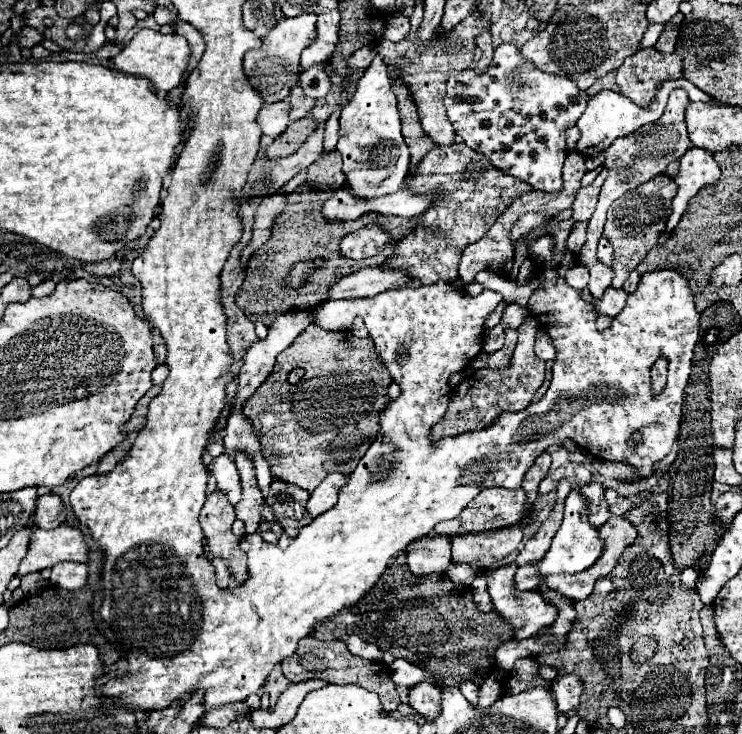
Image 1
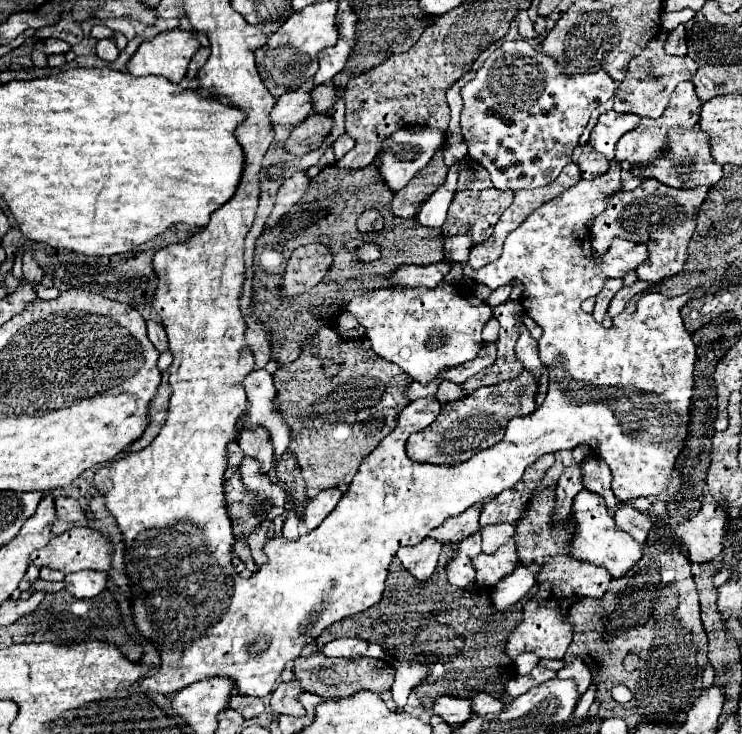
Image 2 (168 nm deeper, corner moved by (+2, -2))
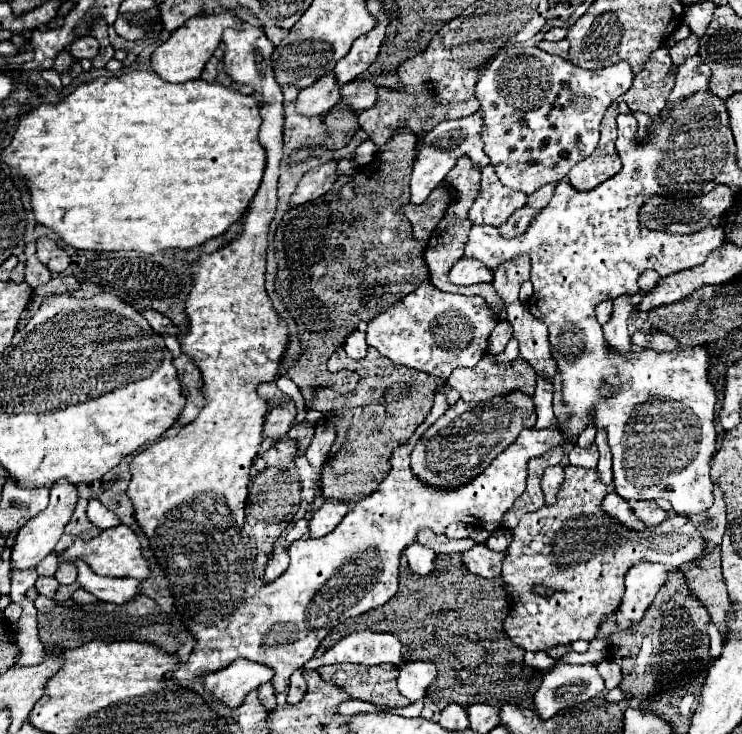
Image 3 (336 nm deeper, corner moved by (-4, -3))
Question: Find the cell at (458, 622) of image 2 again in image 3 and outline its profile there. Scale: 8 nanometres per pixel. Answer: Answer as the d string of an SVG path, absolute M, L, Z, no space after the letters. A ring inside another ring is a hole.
M437 554L437 560L455 560L455 564L433 570L429 576L417 576L411 572L405 556L401 556L399 592L381 608L335 626L321 646L327 650L339 642L341 636L357 630L391 632L401 640L405 660L427 660L437 664L439 676L427 688L427 698L437 706L445 708L453 702L471 706L481 702L533 708L533 694L543 680L543 672L527 668L523 662L525 650L503 634L503 618L511 612L511 600L501 580L469 574L459 554Z

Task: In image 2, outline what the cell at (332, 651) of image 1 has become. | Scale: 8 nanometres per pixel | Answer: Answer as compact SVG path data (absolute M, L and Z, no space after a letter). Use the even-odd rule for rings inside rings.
M321 651L313 653L307 659L295 659L293 661L293 675L299 679L301 689L309 691L319 697L349 697L351 693L357 693L361 689L375 691L389 709L397 709L397 705L391 699L391 685L395 679L395 669L385 661L385 659L369 659L369 657L359 657L359 659L329 659Z

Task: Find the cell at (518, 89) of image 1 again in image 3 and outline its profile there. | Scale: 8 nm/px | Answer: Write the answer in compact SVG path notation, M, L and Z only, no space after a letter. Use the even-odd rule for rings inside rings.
M511 44L505 46L487 64L487 70L477 82L475 94L485 118L485 154L497 170L499 180L515 190L533 194L549 182L563 180L569 170L591 156L599 142L599 124L613 100L619 100L633 84L633 70L627 62L617 62L601 70L583 70L559 56L547 54L537 46Z

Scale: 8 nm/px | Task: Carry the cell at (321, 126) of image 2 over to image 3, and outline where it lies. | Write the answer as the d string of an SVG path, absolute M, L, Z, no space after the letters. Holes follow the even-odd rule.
M343 100L325 116L325 124L329 126L329 138L325 140L325 146L329 146L329 150L337 150L349 144L355 132L361 128L357 114Z

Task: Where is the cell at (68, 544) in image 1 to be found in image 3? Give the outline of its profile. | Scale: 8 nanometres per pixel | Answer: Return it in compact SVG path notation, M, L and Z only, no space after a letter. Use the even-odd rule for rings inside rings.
M117 526L117 528L109 528L105 532L101 532L99 536L95 536L91 542L83 542L83 540L75 540L75 544L71 548L67 548L63 554L59 554L59 562L75 562L75 558L83 556L83 560L91 566L91 570L95 574L101 576L113 576L113 578L137 578L137 580L145 580L149 578L151 570L149 564L141 552L141 544L137 534L129 528L129 526Z

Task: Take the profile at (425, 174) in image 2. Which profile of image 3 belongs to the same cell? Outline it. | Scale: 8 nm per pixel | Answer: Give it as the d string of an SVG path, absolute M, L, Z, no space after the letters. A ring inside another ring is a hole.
M437 186L429 194L429 198L425 200L425 204L421 204L421 206L407 204L405 206L403 212L411 220L411 224L413 224L413 236L417 240L427 240L431 236L431 232L437 228L437 222L445 214L445 206L449 206L451 200L453 200L453 194L449 196L447 190L441 190L441 186Z

